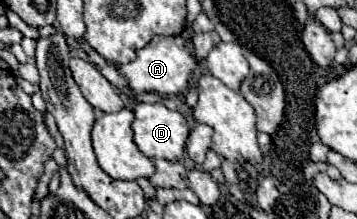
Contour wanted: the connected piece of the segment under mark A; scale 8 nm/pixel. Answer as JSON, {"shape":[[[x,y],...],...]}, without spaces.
{"shape":[[[157,35],[143,49],[137,51],[135,61],[121,65],[119,73],[123,73],[129,79],[129,87],[135,93],[155,91],[159,95],[181,95],[189,89],[189,83],[191,83],[197,67],[199,67],[199,61],[197,61],[193,49],[189,49],[185,45],[185,39],[181,35],[177,35],[177,37]]]}

